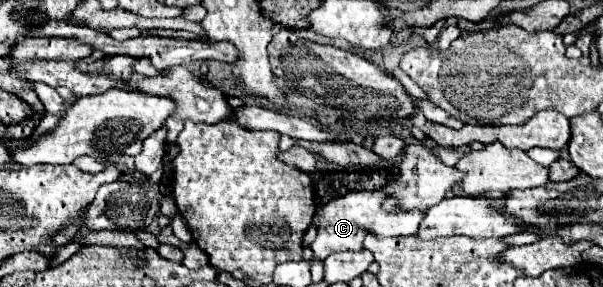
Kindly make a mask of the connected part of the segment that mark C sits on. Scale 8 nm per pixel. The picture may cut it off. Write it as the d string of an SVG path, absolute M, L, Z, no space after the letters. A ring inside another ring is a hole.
M360 190L360 192L348 192L326 206L320 208L322 222L318 224L318 236L310 244L314 260L324 262L332 252L344 252L344 250L362 250L362 240L366 232L374 232L376 236L412 236L418 230L420 218L424 212L410 210L410 212L384 212L382 200L386 198L386 192L382 190Z

